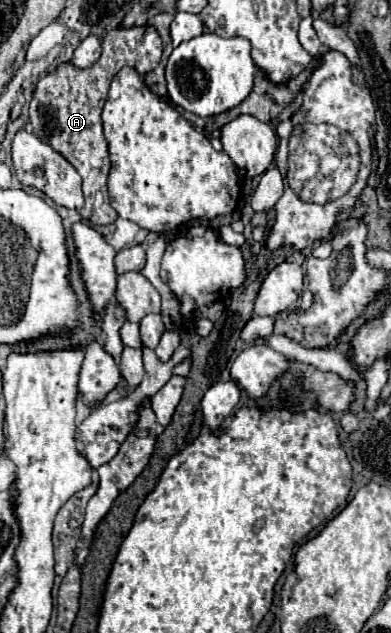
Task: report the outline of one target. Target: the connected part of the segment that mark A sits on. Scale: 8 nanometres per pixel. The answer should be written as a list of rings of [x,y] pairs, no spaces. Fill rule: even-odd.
[[[148,24],[132,28],[118,26],[104,36],[102,44],[102,56],[90,68],[76,68],[72,62],[64,62],[58,64],[54,72],[40,78],[34,90],[34,98],[30,102],[30,124],[34,136],[38,136],[42,142],[48,142],[82,176],[82,192],[86,204],[80,214],[90,224],[112,224],[118,216],[108,202],[106,180],[110,170],[110,158],[100,122],[108,86],[120,68],[130,66],[140,74],[146,74],[158,66],[162,56],[162,40],[156,28]]]

